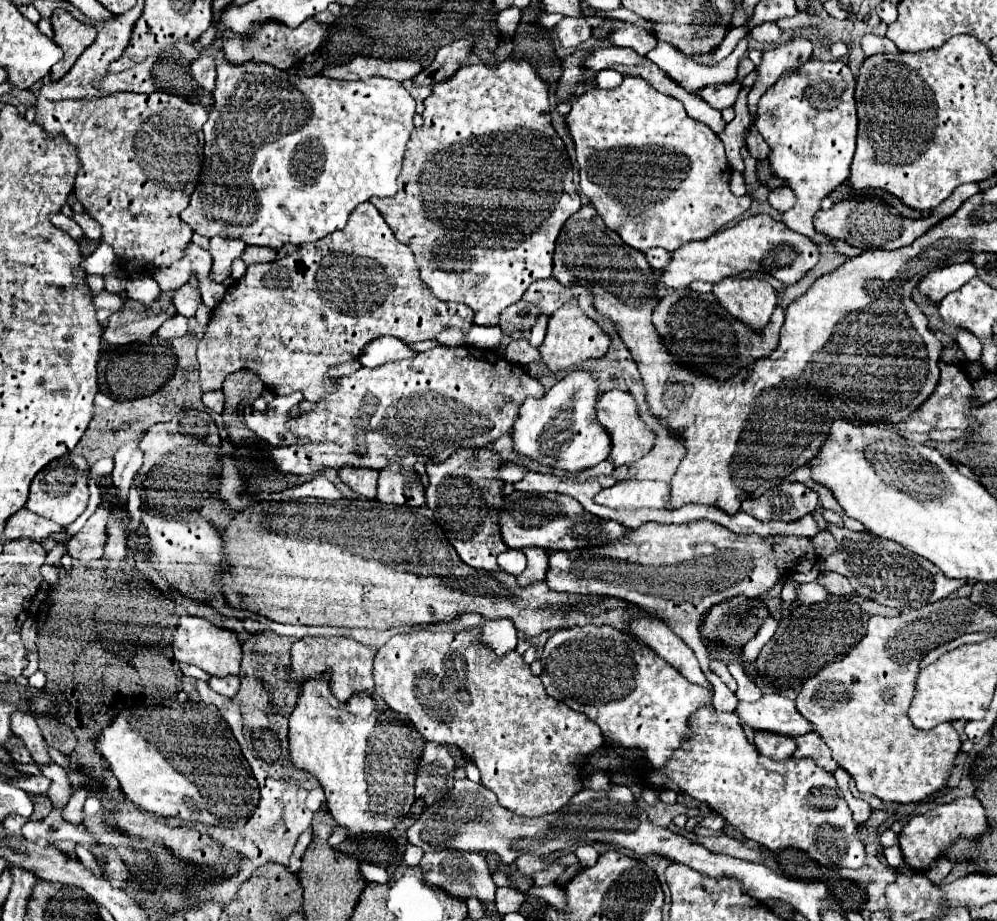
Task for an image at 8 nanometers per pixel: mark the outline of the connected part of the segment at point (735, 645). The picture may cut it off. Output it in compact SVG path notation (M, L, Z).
M738 595L738 597L724 599L722 603L712 605L708 609L708 613L704 613L702 623L700 623L698 629L700 629L700 635L702 635L704 641L714 641L722 649L728 649L734 657L738 657L738 653L742 653L742 647L758 635L758 631L760 631L760 627L766 621L768 615L770 615L770 607L764 599Z

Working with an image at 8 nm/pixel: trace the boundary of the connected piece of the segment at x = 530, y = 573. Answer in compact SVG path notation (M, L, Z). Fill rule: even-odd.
M526 548L523 550L526 559L528 559L528 565L526 569L516 575L516 581L518 585L526 587L530 583L540 583L546 579L546 573L548 573L548 551L542 548Z

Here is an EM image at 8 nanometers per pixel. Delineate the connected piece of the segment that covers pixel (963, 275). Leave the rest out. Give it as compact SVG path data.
M970 261L954 263L950 267L928 273L920 281L920 291L926 295L928 301L938 303L942 297L946 297L946 293L960 289L964 283L968 283L972 277L976 277L976 273L978 273L978 269Z

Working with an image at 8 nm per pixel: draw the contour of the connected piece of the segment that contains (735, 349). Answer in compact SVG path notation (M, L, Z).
M682 289L662 297L652 321L656 331L664 339L668 351L676 355L680 363L724 379L736 375L750 361L766 357L766 353L770 353L770 349L776 347L778 331L784 321L784 311L776 307L764 329L752 329L740 319L732 317L722 305L718 305L718 299L712 291L696 293L692 289Z

